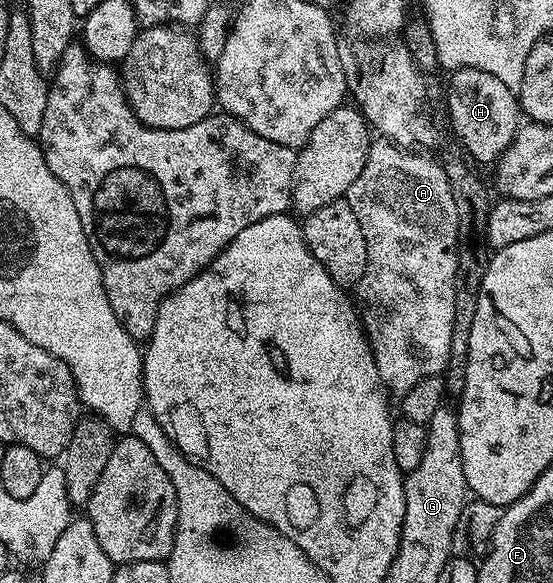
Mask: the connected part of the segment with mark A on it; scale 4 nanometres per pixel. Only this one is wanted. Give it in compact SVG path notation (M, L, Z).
M378 138L370 142L367 165L363 165L363 173L355 177L347 196L367 241L367 269L355 288L355 306L369 339L379 377L390 392L396 393L409 391L413 385L419 385L423 377L441 375L451 353L457 255L463 238L447 175L442 164L429 155L432 154L418 153Z

